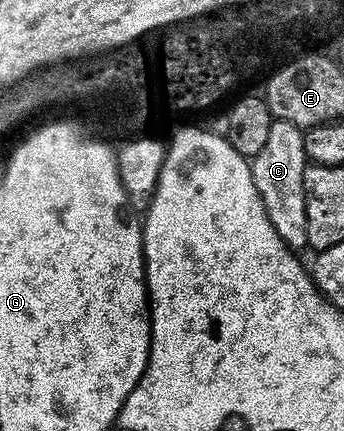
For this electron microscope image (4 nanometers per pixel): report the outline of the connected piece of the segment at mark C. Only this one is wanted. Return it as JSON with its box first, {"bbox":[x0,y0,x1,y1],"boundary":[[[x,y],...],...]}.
{"bbox":[250,120,308,250],"boundary":[[[275,120],[268,133],[268,143],[250,160],[256,190],[264,202],[268,222],[292,250],[305,249],[308,238],[308,218],[304,214],[304,170],[307,166],[304,132],[292,122]]]}

